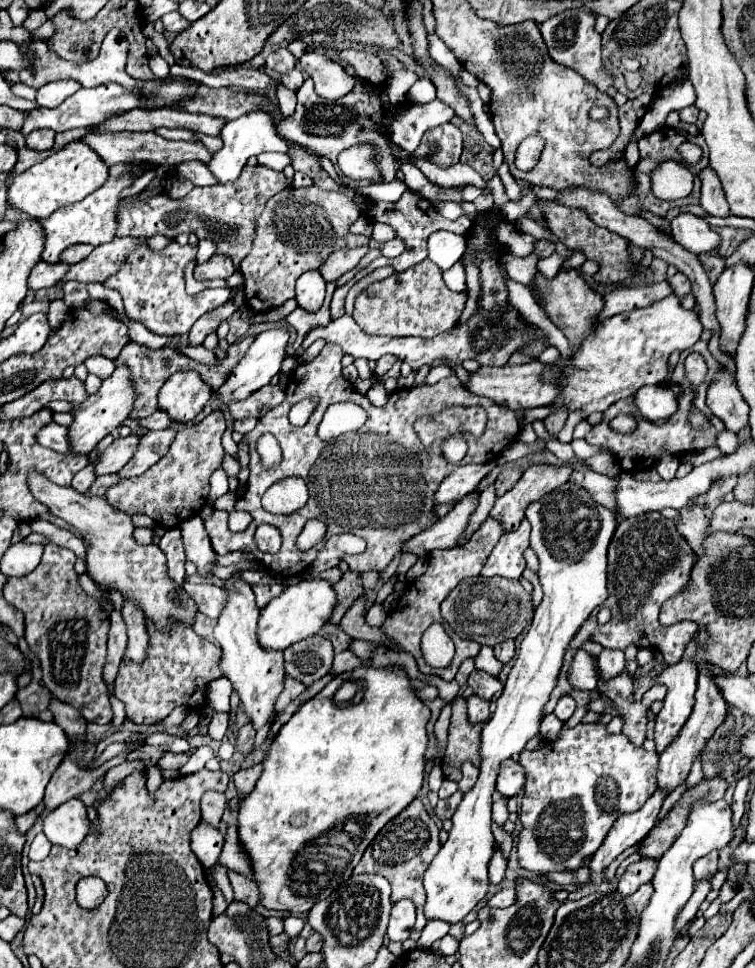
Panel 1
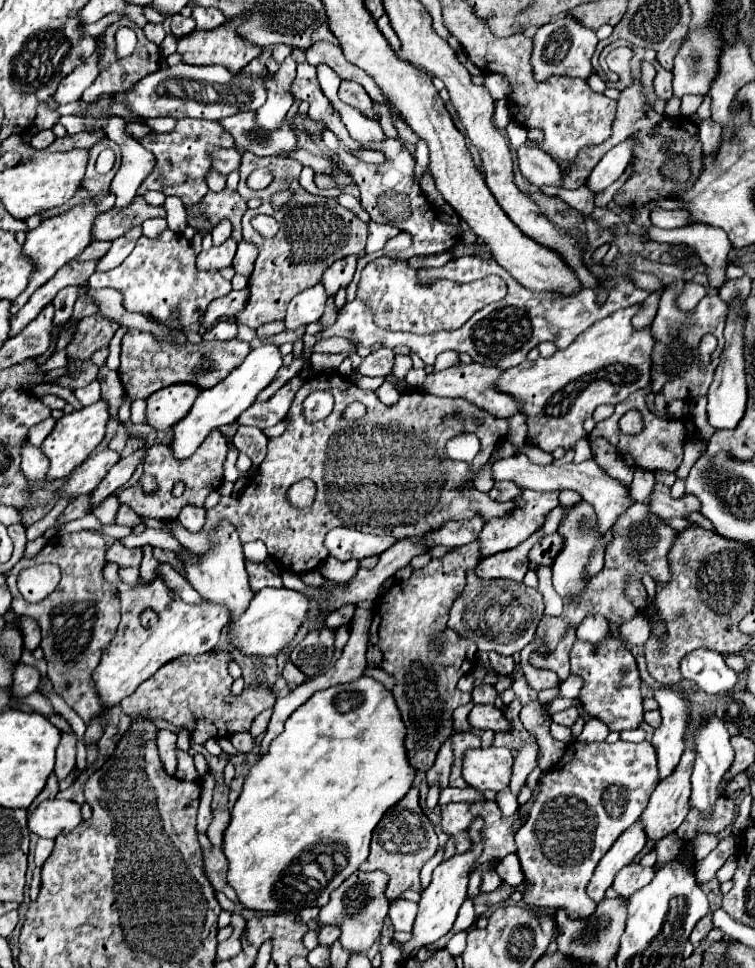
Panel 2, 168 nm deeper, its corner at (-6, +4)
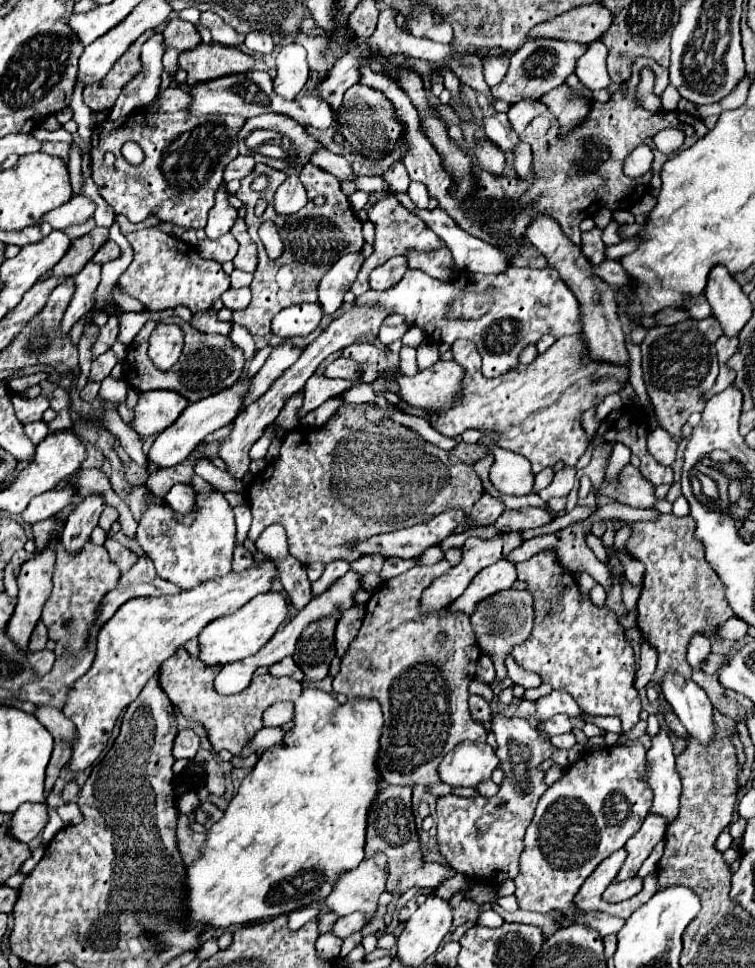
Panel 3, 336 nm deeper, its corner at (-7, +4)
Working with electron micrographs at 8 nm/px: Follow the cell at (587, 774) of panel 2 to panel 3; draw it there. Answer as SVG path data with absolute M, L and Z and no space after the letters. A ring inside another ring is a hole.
M643 744L607 746L585 752L547 788L525 834L525 850L515 878L519 908L531 912L559 910L567 914L573 924L583 922L583 926L591 926L591 930L601 936L617 934L621 930L625 922L617 916L603 912L583 914L583 910L575 906L575 894L597 864L623 848L649 814L653 794L645 780L645 754L647 750Z

